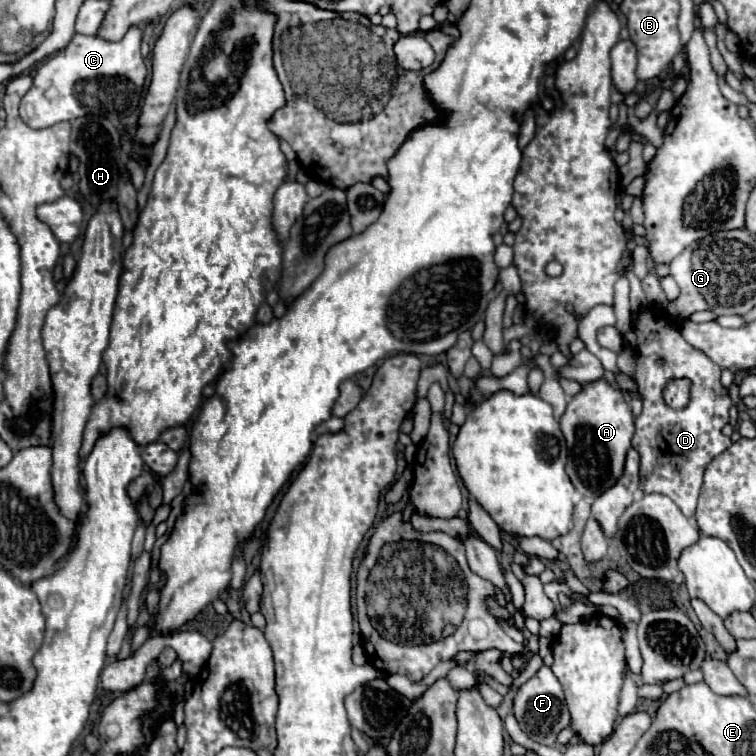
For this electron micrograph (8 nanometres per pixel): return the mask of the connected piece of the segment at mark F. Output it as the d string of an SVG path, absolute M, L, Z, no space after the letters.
M541 666L539 672L517 690L515 700L513 700L513 714L515 714L521 730L531 740L545 744L545 746L555 744L557 734L571 724L571 718L569 718L569 710L567 710L567 704L565 704L565 698L563 698L561 684L559 684L557 676L551 672L551 668Z

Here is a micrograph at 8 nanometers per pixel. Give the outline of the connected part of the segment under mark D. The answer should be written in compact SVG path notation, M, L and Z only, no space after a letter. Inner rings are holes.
M649 308L641 310L635 320L635 334L637 334L635 382L639 386L639 392L643 394L643 412L635 420L635 434L633 434L633 448L641 454L641 486L639 488L643 492L657 492L657 494L669 496L681 508L685 516L693 516L707 464L731 446L731 438L723 436L721 432L723 426L729 424L729 406L731 406L729 394L719 382L721 368L713 360L703 356L703 352L695 352L695 348L691 348L683 340L679 328L673 324L673 320L665 312L649 310ZM659 358L663 358L663 366L657 364ZM679 376L687 376L693 382L691 404L687 404L687 408L683 410L671 410L667 408L667 404L663 404L661 392L667 380L679 378Z

